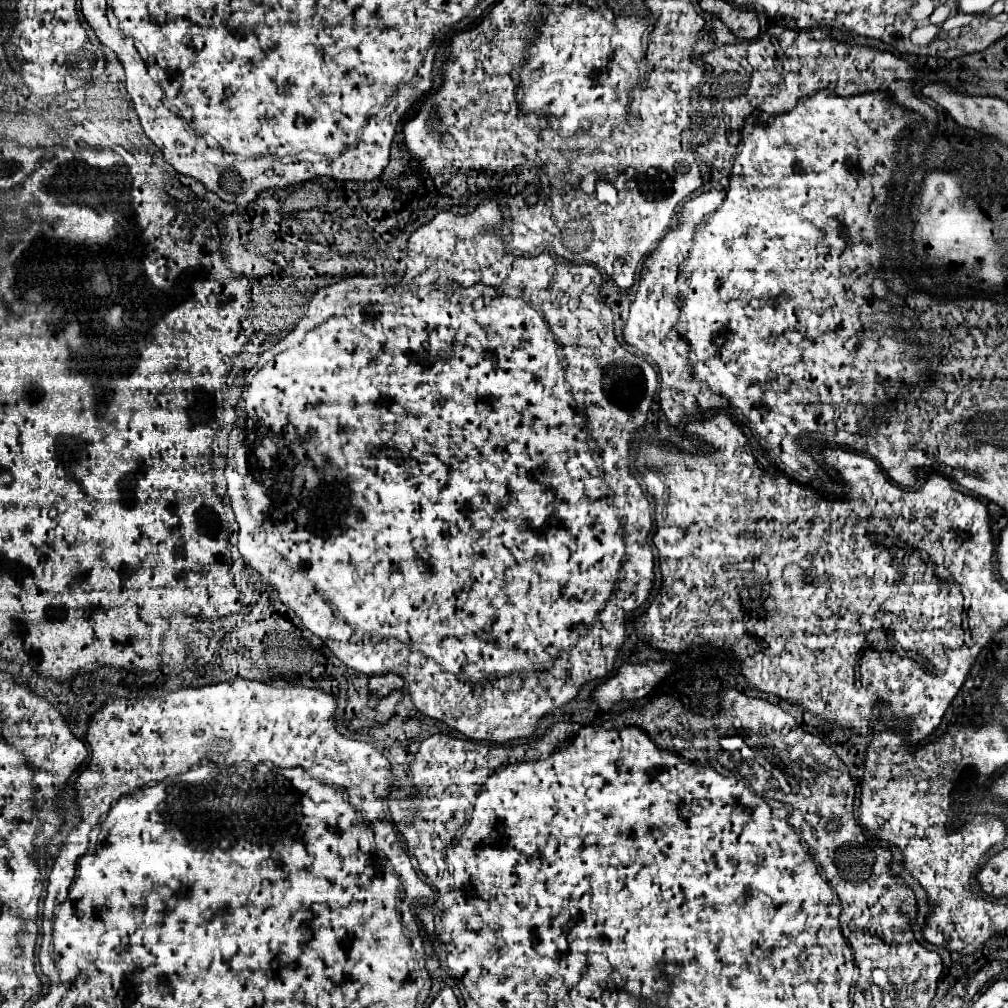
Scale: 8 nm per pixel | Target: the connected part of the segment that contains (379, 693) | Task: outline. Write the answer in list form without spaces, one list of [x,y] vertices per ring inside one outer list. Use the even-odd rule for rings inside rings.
[[[383,674],[383,676],[373,676],[369,680],[369,690],[373,700],[381,700],[383,696],[387,696],[393,690],[401,690],[403,688],[403,680],[397,678],[395,674]]]

